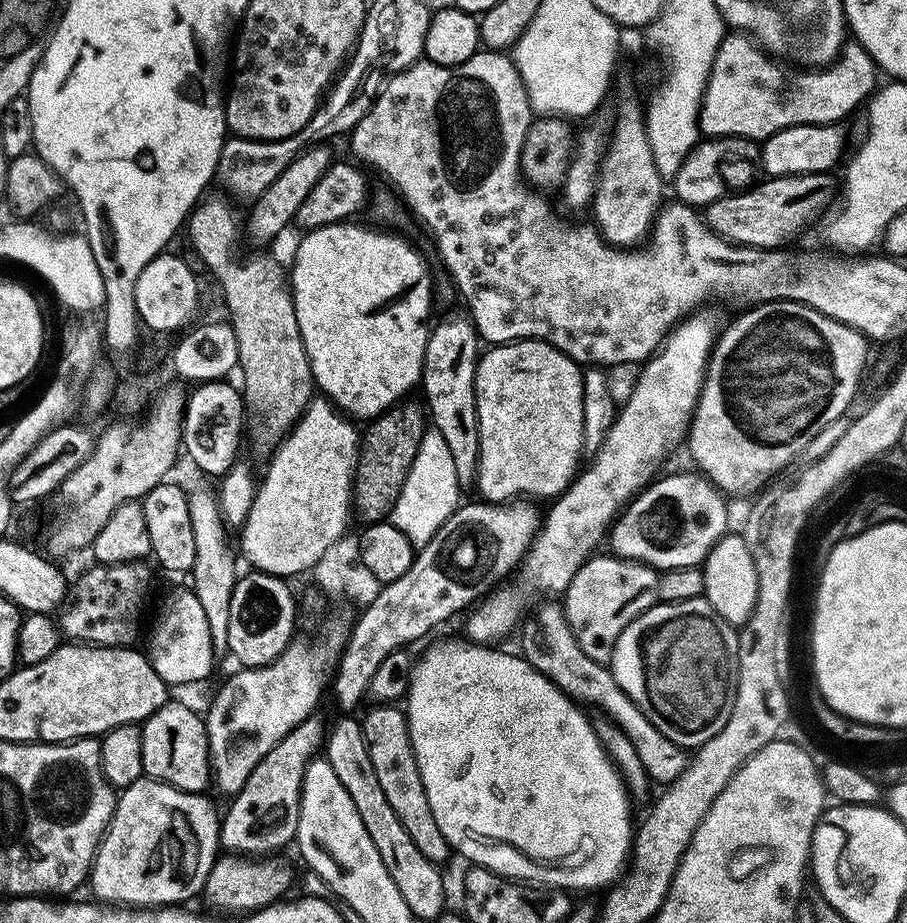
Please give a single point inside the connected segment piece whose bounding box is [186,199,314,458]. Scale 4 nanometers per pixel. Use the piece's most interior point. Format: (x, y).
(278, 386)

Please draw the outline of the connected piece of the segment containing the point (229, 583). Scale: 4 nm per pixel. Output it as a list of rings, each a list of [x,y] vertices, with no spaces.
[[[208,488],[191,489],[188,492],[190,506],[190,526],[194,526],[194,566],[195,577],[193,592],[198,602],[202,602],[202,610],[206,613],[206,623],[210,625],[210,638],[217,650],[228,647],[227,627],[230,626],[230,594],[234,594],[234,586],[238,579],[236,564],[232,561],[232,552],[228,549],[229,529],[220,513],[220,502],[215,491]]]

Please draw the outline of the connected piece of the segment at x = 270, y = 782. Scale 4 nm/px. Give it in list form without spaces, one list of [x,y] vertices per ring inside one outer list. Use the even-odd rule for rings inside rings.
[[[313,714],[300,723],[246,778],[246,786],[231,797],[228,809],[223,809],[220,822],[220,846],[225,853],[249,858],[264,858],[276,854],[279,848],[296,839],[302,778],[306,766],[321,751],[326,739],[326,724]]]

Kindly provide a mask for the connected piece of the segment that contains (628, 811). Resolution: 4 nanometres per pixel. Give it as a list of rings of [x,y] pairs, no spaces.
[[[467,638],[440,640],[421,654],[420,661],[417,659],[411,665],[406,693],[408,733],[414,758],[418,762],[422,786],[426,786],[426,798],[430,798],[434,822],[438,822],[438,830],[442,830],[453,853],[461,852],[466,859],[472,860],[468,862],[473,865],[488,868],[510,880],[529,886],[571,890],[573,893],[588,892],[591,888],[607,889],[620,879],[632,850],[634,820],[632,824],[632,808],[628,805],[630,792],[626,781],[620,775],[620,769],[608,756],[608,751],[600,745],[600,739],[592,729],[592,720],[580,713],[581,705],[570,699],[562,689],[552,685],[538,669],[530,666],[530,662],[525,660],[523,655],[515,651],[499,652],[498,649],[496,646],[474,644]]]

